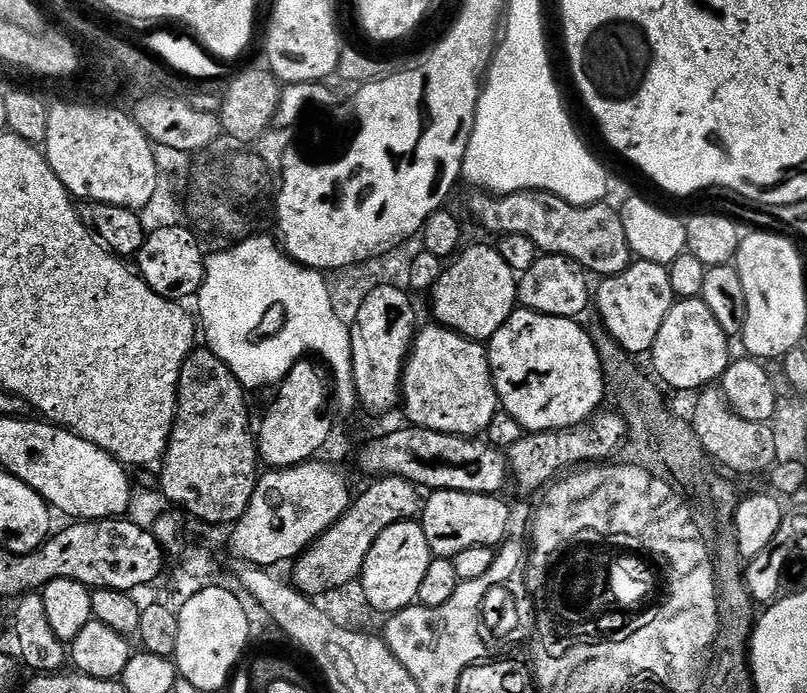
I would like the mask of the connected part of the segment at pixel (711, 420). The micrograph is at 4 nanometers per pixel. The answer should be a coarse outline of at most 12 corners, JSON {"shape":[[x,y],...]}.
{"shape":[[714,386],[690,423],[729,473],[763,475],[777,463],[769,423],[730,410]]}

